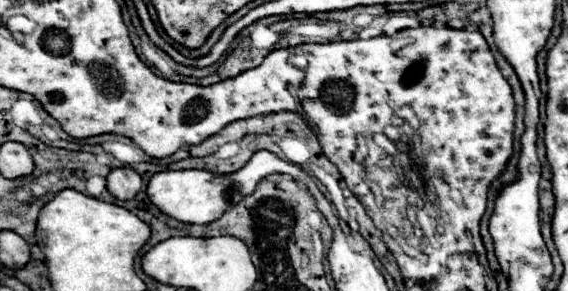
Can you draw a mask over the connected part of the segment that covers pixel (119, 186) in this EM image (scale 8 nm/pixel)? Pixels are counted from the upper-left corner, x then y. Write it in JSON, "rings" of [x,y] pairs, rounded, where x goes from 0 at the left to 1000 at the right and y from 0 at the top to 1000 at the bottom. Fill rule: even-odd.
{"rings":[[[208,574],[197,581],[187,608],[190,622],[190,656],[204,677],[204,684],[236,684],[236,670],[246,656],[250,643],[250,615],[246,601],[232,581],[232,574]]]}

